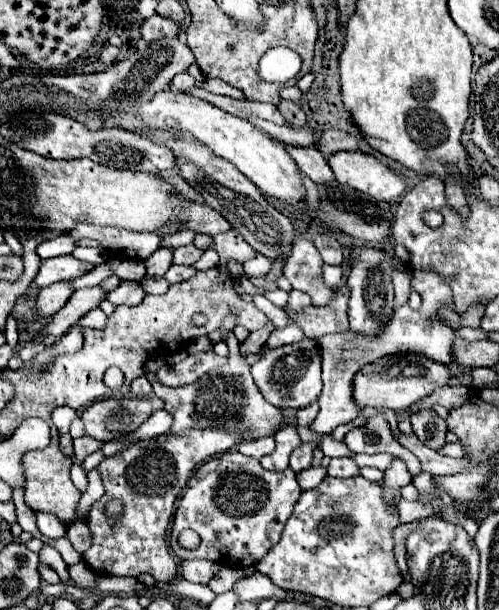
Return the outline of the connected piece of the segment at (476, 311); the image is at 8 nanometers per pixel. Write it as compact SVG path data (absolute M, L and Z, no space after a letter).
M475 306L475 308L467 310L467 314L465 314L463 318L461 318L461 322L463 322L463 326L471 326L471 328L479 328L479 322L481 322L481 318L483 318L483 308Z

